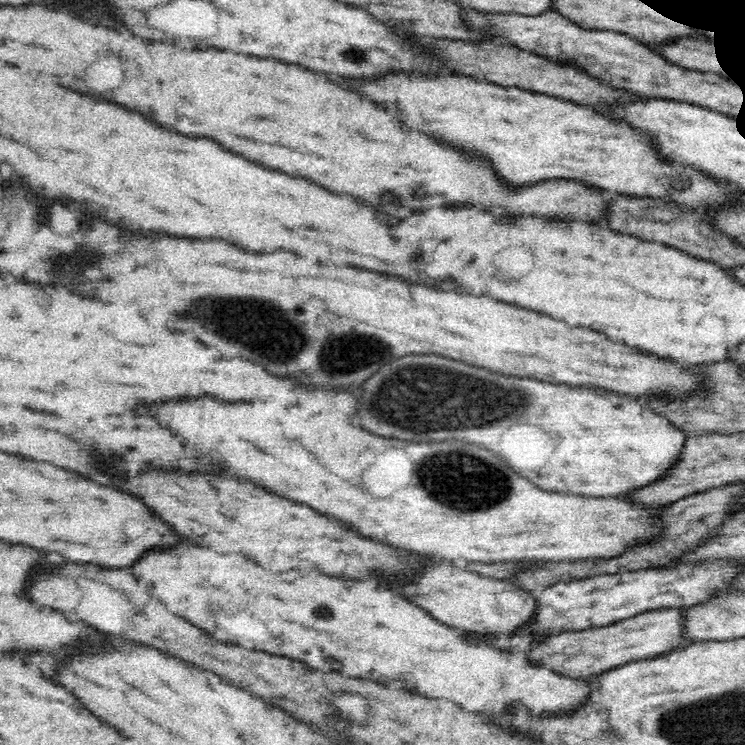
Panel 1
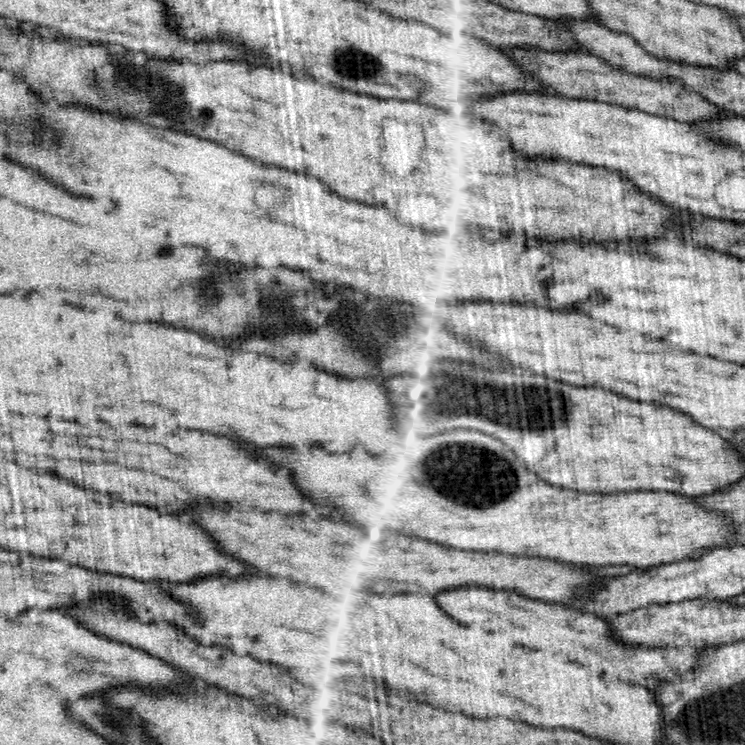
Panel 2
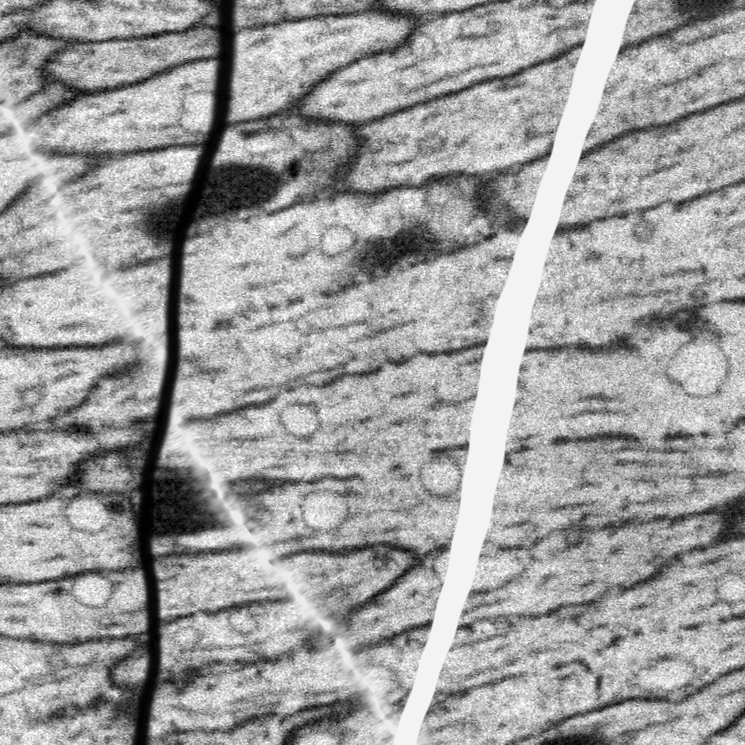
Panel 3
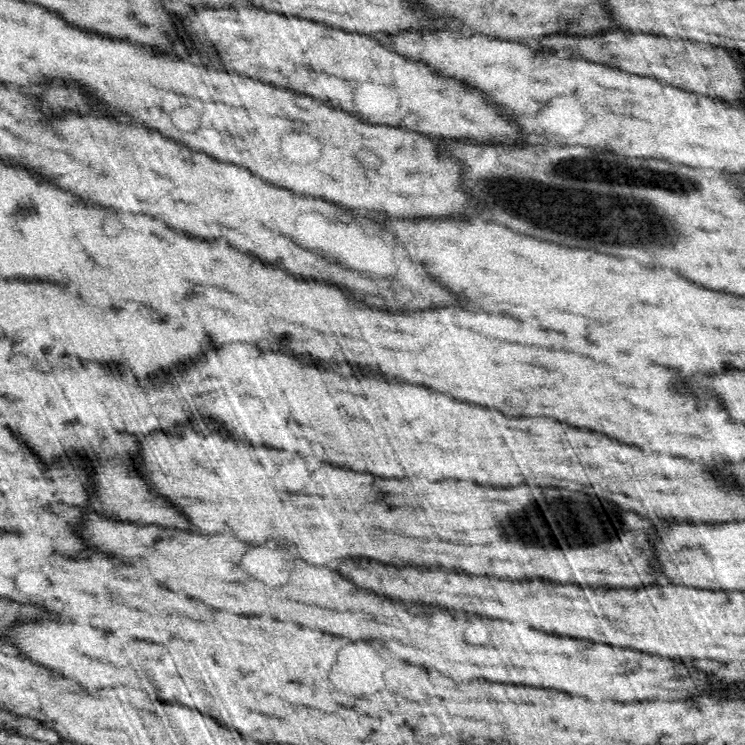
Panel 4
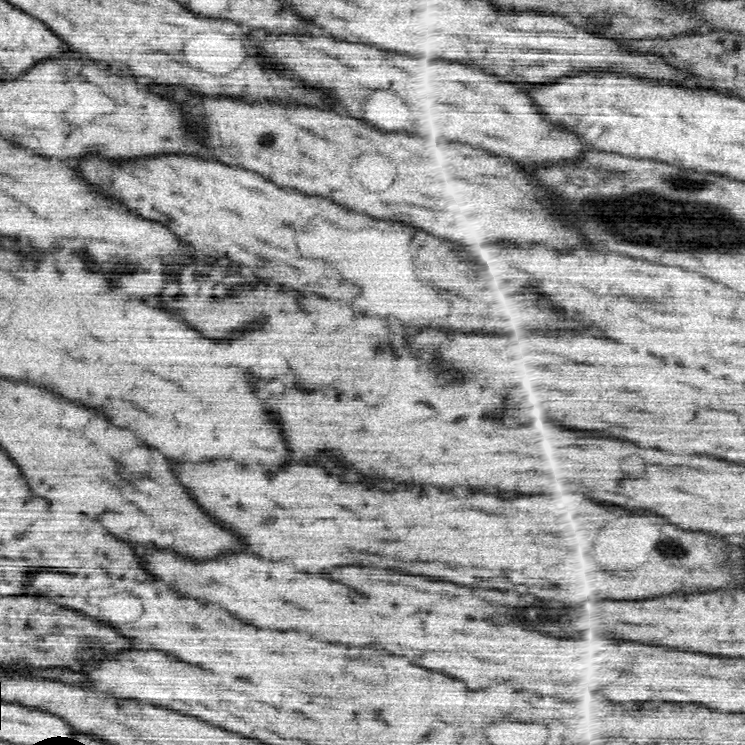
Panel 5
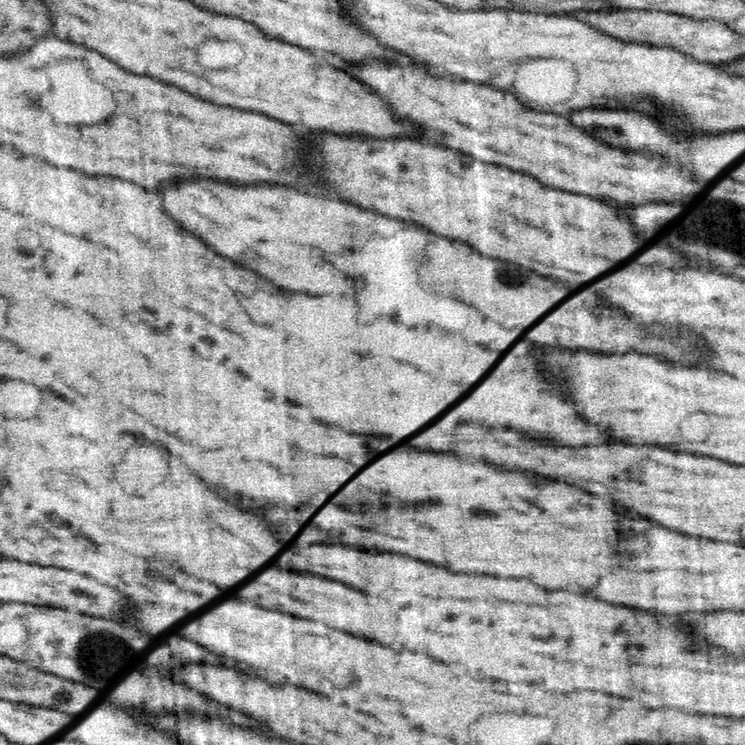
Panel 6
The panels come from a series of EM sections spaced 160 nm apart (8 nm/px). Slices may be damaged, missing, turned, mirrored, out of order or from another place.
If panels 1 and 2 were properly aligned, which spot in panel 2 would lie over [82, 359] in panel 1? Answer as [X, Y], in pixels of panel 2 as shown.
[81, 365]

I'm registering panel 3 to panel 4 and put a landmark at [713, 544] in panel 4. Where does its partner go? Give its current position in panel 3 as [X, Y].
[31, 536]

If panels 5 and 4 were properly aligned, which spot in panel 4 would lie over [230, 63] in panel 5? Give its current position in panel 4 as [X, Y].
[229, 58]

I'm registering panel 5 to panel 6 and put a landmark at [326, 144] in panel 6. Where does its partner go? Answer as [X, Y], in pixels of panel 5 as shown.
[322, 143]

